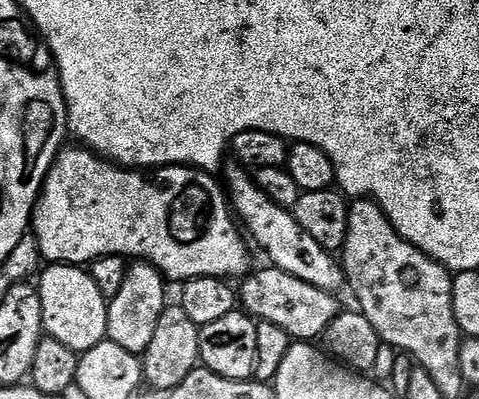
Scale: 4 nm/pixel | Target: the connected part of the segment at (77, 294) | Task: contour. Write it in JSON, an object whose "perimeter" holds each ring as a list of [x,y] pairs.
{"perimeter":[[[53,263],[45,268],[39,273],[41,324],[44,332],[82,355],[108,338],[109,301],[103,291],[95,287],[95,279],[84,268],[60,263]]]}

